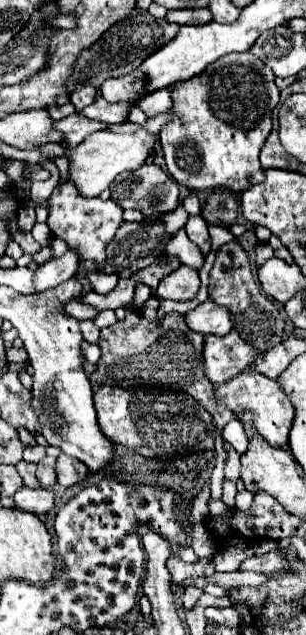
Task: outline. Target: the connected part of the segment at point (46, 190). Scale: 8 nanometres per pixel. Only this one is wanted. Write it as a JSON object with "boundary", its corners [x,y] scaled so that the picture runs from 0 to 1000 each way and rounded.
{"boundary":[[[147,252],[141,261],[163,269],[167,279],[144,287],[105,288],[95,304],[95,317],[157,329],[157,313],[176,296],[193,290],[196,274],[186,261],[167,252]]]}

